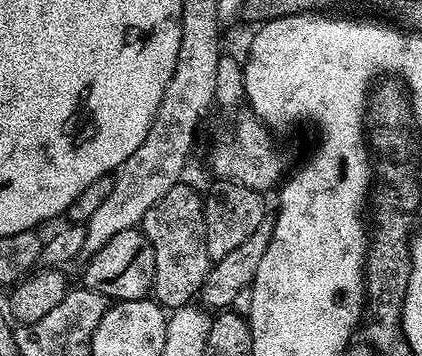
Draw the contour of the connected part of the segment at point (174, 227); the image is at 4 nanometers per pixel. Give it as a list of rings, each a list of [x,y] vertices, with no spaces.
[[[185,183],[171,186],[171,190],[147,210],[139,225],[155,254],[152,295],[166,310],[192,305],[211,267],[205,233],[205,202],[200,191],[197,193]]]

